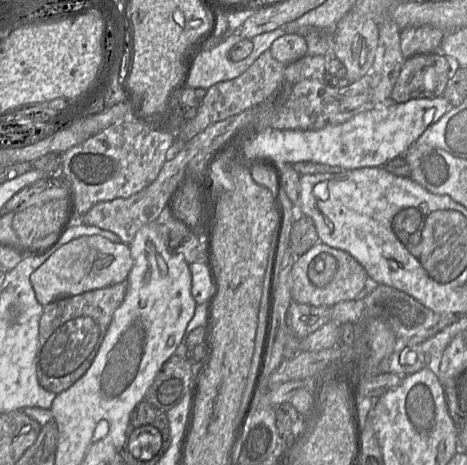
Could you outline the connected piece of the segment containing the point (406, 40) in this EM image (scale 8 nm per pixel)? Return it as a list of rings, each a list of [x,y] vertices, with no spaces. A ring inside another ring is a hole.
[[[433,26],[407,27],[400,30],[400,46],[404,58],[436,53],[447,32]]]

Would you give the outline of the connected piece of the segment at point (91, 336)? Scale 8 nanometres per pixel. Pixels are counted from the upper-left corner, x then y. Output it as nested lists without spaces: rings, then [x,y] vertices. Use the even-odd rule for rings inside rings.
[[[127,281],[57,299],[43,306],[39,322],[36,371],[39,383],[59,394],[78,381],[97,355],[114,312],[127,292]]]

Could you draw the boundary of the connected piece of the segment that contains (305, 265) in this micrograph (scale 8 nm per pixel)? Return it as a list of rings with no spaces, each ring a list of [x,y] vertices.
[[[321,242],[297,257],[290,270],[291,297],[293,301],[302,304],[331,307],[360,297],[368,286],[369,277],[353,257]]]

